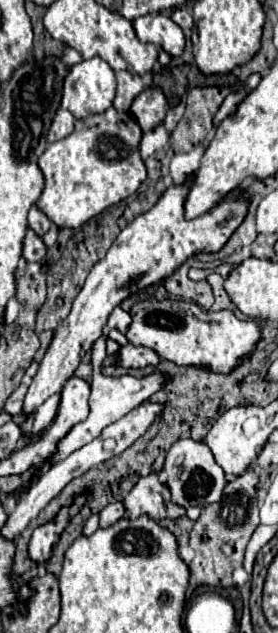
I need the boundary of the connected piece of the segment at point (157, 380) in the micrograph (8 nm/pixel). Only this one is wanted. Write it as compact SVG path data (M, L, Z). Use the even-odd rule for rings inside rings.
M102 335L94 347L92 347L92 365L94 365L94 373L92 373L92 395L90 395L90 415L86 421L74 425L66 437L62 437L56 445L56 453L50 455L42 467L50 467L50 465L56 465L60 463L62 459L66 459L70 453L78 451L80 447L84 447L86 443L94 441L104 427L116 423L120 417L124 417L128 411L132 411L134 407L142 405L146 399L150 399L156 391L164 389L166 383L170 381L170 377L166 373L150 373L150 375L144 375L144 377L134 377L134 375L120 375L120 377L106 377L102 375L102 361L106 357L106 335Z

